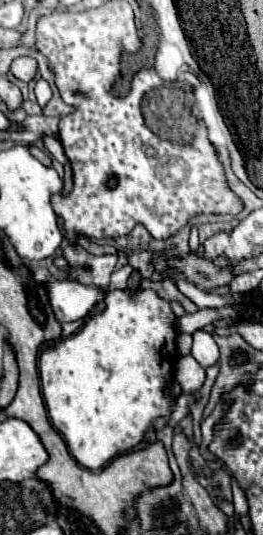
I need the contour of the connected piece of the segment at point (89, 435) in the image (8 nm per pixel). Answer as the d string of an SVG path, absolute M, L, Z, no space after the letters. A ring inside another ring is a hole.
M138 289L136 293L132 291L110 291L104 299L106 303L106 309L100 313L100 315L94 315L90 317L84 327L80 331L76 331L74 335L70 337L64 337L52 345L48 345L42 353L40 353L40 379L42 379L42 393L44 393L44 401L46 401L46 407L48 407L48 415L50 415L50 421L52 425L60 431L60 435L64 435L64 441L68 445L68 451L72 453L72 457L86 469L92 469L92 471L98 471L102 469L110 459L114 459L116 455L136 447L142 437L144 437L144 431L154 423L156 429L166 425L166 417L168 417L168 411L170 411L170 405L174 403L172 399L166 399L164 395L164 387L166 383L172 379L174 375L174 365L178 361L178 351L176 351L176 329L172 325L174 321L174 313L168 305L168 301L156 297L154 291L142 291Z

